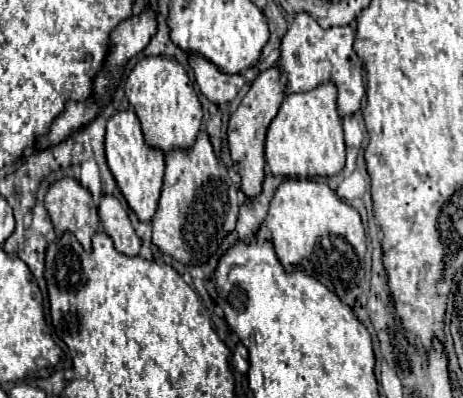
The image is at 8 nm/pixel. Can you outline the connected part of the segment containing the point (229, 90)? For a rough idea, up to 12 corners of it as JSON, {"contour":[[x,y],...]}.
{"contour":[[197,53],[189,65],[201,93],[215,105],[231,103],[245,77],[225,75]]}

